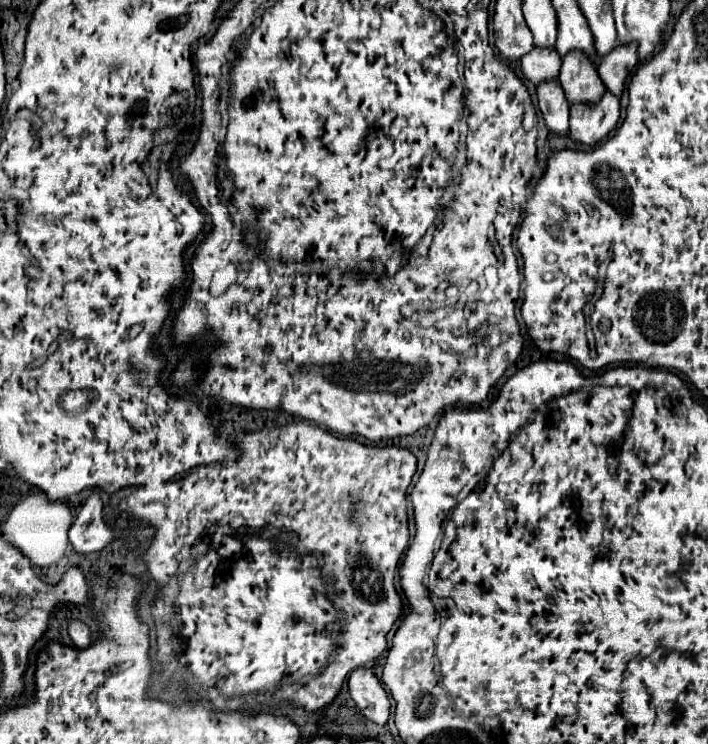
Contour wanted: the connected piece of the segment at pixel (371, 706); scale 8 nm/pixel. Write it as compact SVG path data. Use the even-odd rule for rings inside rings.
M356 669L348 679L348 689L358 709L374 723L386 725L390 717L388 695L372 669Z

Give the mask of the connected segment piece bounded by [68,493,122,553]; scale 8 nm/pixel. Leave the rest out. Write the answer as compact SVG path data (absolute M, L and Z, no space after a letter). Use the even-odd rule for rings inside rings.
M92 493L86 505L82 507L80 515L76 517L74 525L68 533L69 541L78 553L92 553L104 549L114 539L122 535L114 533L103 520L102 501L98 493Z

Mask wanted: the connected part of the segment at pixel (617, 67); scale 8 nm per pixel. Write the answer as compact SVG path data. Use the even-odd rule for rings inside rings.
M636 41L634 43L620 43L612 49L612 53L604 55L598 65L600 79L604 81L606 89L614 93L616 97L622 95L626 77L636 69L638 65L638 53L636 53Z

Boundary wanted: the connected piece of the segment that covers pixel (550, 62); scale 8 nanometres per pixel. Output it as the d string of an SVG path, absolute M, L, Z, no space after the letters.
M534 47L532 53L522 57L522 73L532 81L540 83L544 79L556 79L560 73L562 59L554 49L538 49Z

